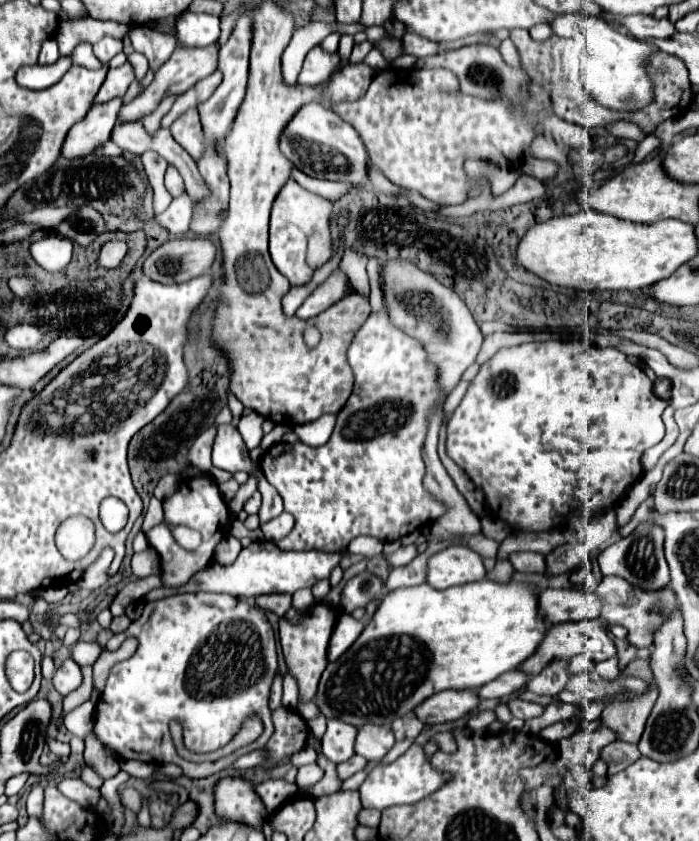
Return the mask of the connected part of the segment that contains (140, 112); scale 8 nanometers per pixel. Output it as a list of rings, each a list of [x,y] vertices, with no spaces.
[[[211,43],[209,47],[197,47],[197,49],[177,47],[177,49],[173,51],[173,55],[169,57],[169,61],[163,63],[163,67],[155,73],[153,83],[151,83],[137,99],[133,99],[131,103],[127,103],[127,105],[121,107],[119,119],[121,119],[121,121],[143,119],[145,115],[149,115],[149,113],[153,113],[153,111],[157,109],[159,101],[161,101],[165,95],[185,93],[187,89],[191,89],[197,81],[205,79],[207,75],[211,75],[211,73],[217,69],[217,51],[219,51],[219,43]]]

